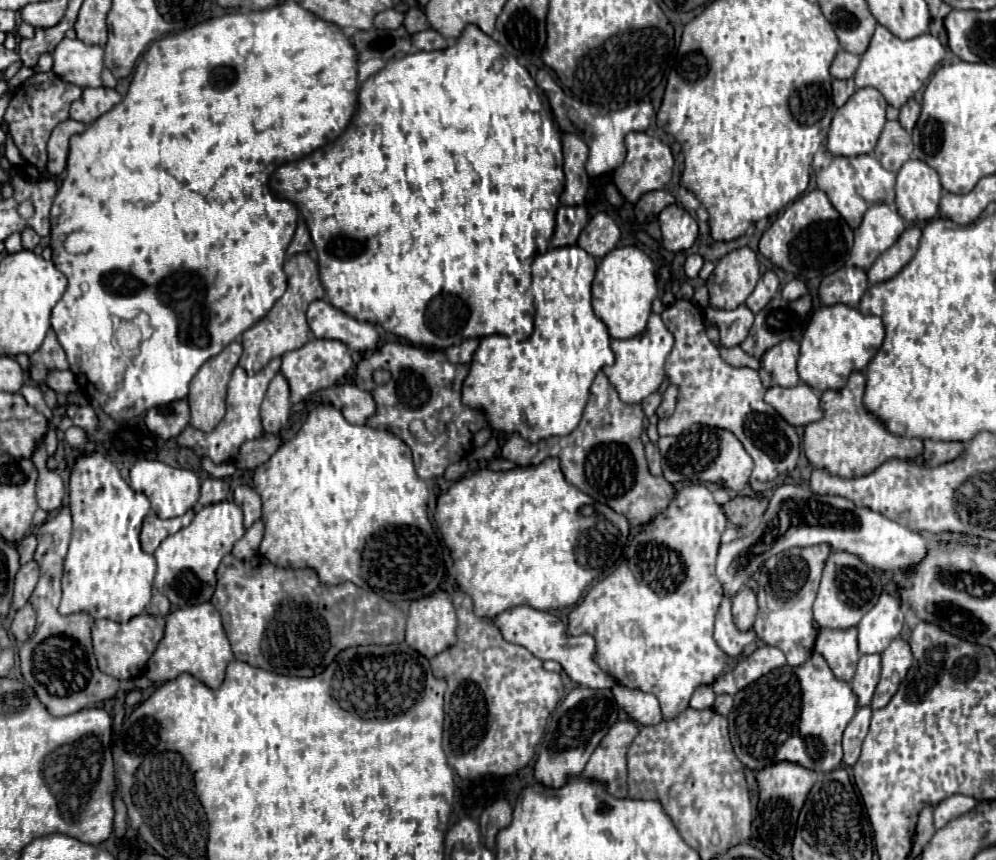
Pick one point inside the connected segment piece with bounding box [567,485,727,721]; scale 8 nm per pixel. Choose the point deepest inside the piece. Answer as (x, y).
(652, 620)

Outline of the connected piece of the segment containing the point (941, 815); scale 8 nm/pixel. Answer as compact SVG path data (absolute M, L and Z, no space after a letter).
M953 795L953 797L947 797L945 801L941 801L937 807L935 807L935 827L945 827L947 821L955 819L957 815L963 815L963 813L969 813L973 811L975 807L979 805L977 799L973 797L967 797L967 795Z

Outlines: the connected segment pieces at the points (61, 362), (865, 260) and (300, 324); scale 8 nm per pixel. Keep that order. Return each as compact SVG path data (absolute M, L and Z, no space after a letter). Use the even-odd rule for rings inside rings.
M49 329L47 337L45 337L43 345L37 349L37 353L29 355L29 363L31 363L29 379L35 381L37 385L43 385L53 369L57 369L57 371L69 369L69 363L65 359L65 351L59 345L53 329Z
M879 203L867 209L859 229L855 231L855 243L850 249L846 266L869 269L873 261L885 253L905 231L905 223L897 211Z
M307 253L289 257L285 261L285 275L287 275L287 283L289 283L285 295L273 305L273 309L259 323L255 323L251 329L247 329L243 333L243 355L239 359L239 365L249 375L261 371L273 357L281 357L289 351L295 351L309 341L309 325L305 319L305 311L307 311L309 303L325 297L325 289L319 279L317 263Z

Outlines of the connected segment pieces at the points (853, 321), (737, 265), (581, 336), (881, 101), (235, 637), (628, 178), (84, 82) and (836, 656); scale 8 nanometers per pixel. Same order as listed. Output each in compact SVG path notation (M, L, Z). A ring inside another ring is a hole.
M847 305L821 307L813 313L803 333L797 373L803 383L807 383L811 389L819 393L843 389L851 371L865 371L867 363L875 357L877 349L881 349L883 339L885 327L881 317L863 315L859 309Z
M749 247L727 253L707 279L709 303L717 309L737 309L759 281L757 255Z
M575 245L549 249L547 253L537 255L531 265L534 305L537 309L533 335L520 343L505 335L489 335L481 339L481 345L471 361L469 375L463 381L463 403L471 409L483 409L493 429L519 433L529 443L537 443L551 435L569 435L579 425L595 375L605 365L615 363L607 327L591 309L591 281L595 277L595 267L595 259Z
M873 87L857 89L857 93L841 109L835 111L829 137L827 137L827 149L833 155L843 155L843 157L857 157L857 155L873 153L877 137L881 135L881 129L887 121L885 109L887 109L887 101L877 89Z
M227 555L221 561L219 569L217 569L217 589L215 589L213 597L211 597L211 603L215 605L215 609L223 617L223 627L225 627L225 633L227 633L227 637L231 641L231 649L233 649L235 659L239 659L243 663L249 663L253 667L271 671L271 673L287 675L287 677L315 677L317 673L323 673L325 667L329 667L329 663L337 657L337 653L341 653L341 651L345 651L345 649L349 649L353 645L393 645L393 643L403 643L405 641L405 617L407 615L399 607L395 607L393 603L385 601L381 595L377 595L373 591L365 591L365 589L357 587L351 581L335 585L335 587L321 585L319 579L317 579L317 573L313 569L279 569L273 563L269 563L265 557L261 557L261 555L253 557L249 563L239 561L233 555Z
M629 133L625 137L625 147L627 147L627 157L623 165L613 171L613 183L623 195L623 199L627 203L637 203L641 195L655 189L665 189L667 183L671 181L671 171L673 171L673 155L669 145L647 133Z
M63 39L53 51L53 71L79 87L101 87L103 49L79 39Z
M821 629L815 641L815 651L825 657L825 661L833 669L833 675L839 681L849 683L859 661L857 629Z

